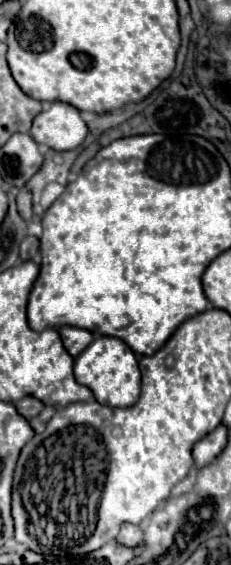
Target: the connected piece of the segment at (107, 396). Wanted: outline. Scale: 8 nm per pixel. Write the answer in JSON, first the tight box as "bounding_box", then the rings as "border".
{"bounding_box":[74,336,140,408],"border":[[[98,336],[82,354],[74,360],[74,376],[80,384],[88,386],[96,400],[104,406],[126,408],[140,396],[140,370],[132,348],[114,336]]]}

